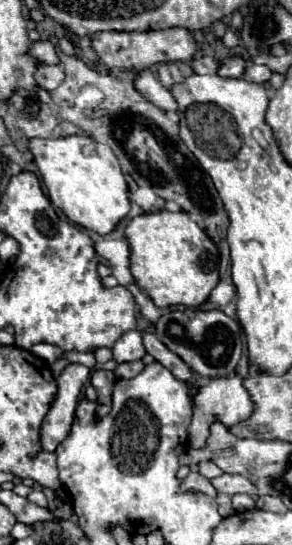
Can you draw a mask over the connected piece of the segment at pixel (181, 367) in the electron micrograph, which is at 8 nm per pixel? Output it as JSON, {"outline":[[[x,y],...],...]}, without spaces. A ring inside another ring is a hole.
{"outline":[[[144,332],[142,340],[144,340],[146,352],[150,356],[154,356],[160,364],[168,366],[168,370],[172,370],[172,374],[176,374],[176,378],[184,378],[186,382],[192,382],[192,390],[190,390],[190,396],[192,396],[194,394],[194,386],[196,386],[196,378],[192,376],[190,368],[182,362],[182,358],[178,358],[176,354],[172,354],[152,332]]]}

